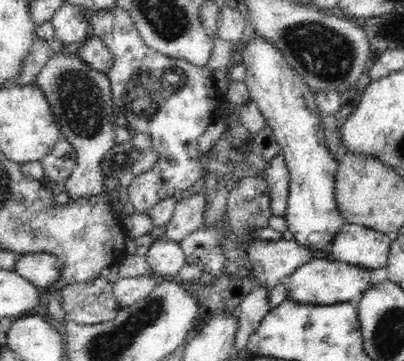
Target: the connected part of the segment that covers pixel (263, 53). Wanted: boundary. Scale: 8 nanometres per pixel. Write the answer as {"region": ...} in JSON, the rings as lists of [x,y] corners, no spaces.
{"region":[[[256,33],[254,38],[245,38],[244,41],[247,42],[241,59],[243,66],[247,68],[247,77],[244,82],[247,84],[250,99],[257,104],[266,123],[272,128],[289,171],[290,189],[288,207],[284,217],[287,221],[287,229],[293,233],[293,240],[299,245],[312,251],[331,252],[331,241],[344,224],[335,200],[335,174],[337,174],[338,161],[334,159],[326,146],[322,126],[323,116],[315,103],[313,90],[301,76],[295,73],[295,70],[287,63],[285,56],[270,41],[259,37]]]}

